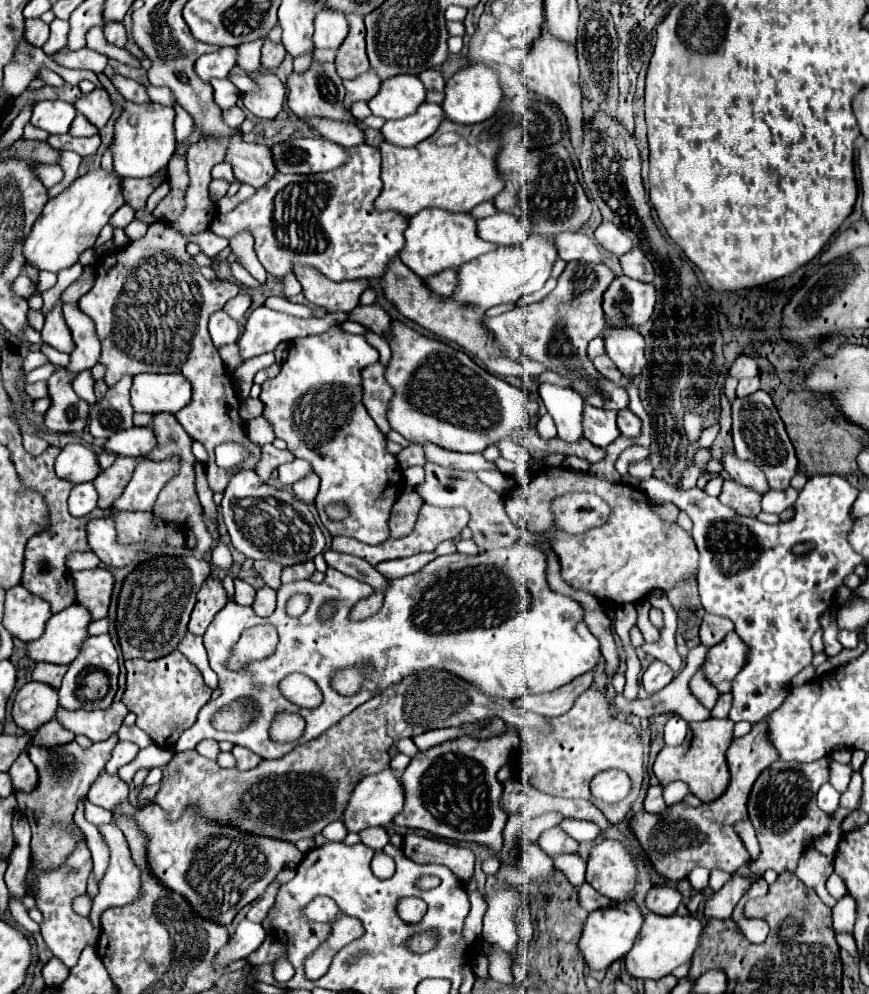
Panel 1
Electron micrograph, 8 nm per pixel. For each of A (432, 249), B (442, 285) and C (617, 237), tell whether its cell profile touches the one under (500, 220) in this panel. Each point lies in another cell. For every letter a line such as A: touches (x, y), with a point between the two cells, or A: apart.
A: touches (482, 238)
B: apart
C: apart

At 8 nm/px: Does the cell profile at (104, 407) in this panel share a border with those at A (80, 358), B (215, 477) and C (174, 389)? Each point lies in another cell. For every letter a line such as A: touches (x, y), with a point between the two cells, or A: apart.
A: apart
B: touches (120, 379)
C: touches (129, 396)

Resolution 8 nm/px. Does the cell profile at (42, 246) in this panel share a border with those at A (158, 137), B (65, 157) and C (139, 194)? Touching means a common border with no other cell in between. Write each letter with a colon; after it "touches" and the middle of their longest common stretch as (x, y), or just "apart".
A: touches (118, 173)
B: touches (64, 188)
C: touches (122, 192)

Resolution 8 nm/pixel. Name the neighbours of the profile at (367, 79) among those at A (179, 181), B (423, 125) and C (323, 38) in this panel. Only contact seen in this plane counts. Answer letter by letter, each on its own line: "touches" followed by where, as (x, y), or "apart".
A: apart
B: apart
C: apart

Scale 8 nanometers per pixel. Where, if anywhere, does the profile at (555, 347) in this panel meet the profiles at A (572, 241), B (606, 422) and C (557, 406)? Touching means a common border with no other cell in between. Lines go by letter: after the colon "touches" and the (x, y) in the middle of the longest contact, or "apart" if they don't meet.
A: touches (585, 261)
B: touches (599, 407)
C: touches (578, 393)

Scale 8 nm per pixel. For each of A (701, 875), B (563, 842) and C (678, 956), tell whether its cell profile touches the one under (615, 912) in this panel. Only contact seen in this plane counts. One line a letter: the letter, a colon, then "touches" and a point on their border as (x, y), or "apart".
A: apart
B: apart
C: touches (635, 939)

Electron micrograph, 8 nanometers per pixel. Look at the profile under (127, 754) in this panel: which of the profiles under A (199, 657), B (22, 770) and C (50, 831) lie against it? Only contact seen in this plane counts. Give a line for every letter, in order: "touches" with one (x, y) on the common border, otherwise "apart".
A: apart
B: apart
C: touches (110, 756)

